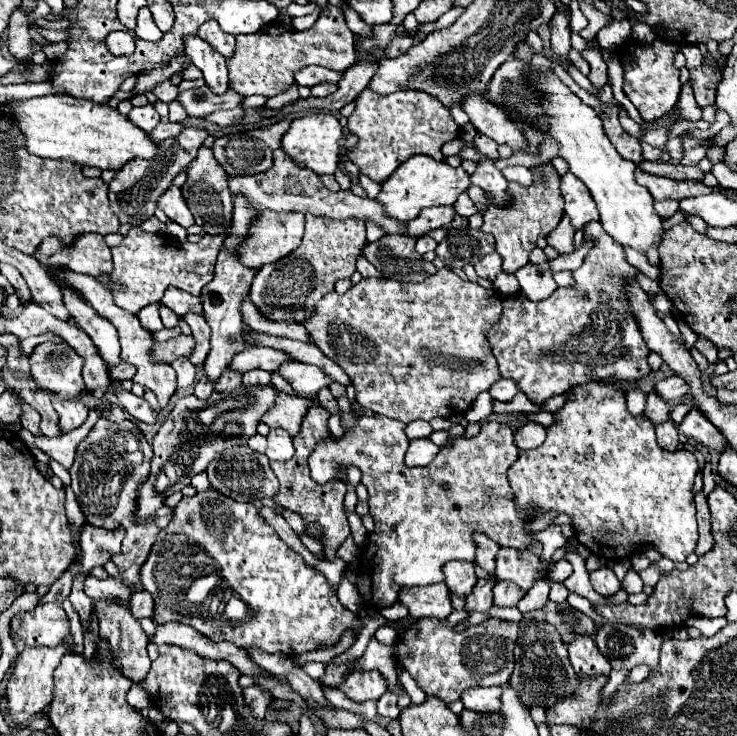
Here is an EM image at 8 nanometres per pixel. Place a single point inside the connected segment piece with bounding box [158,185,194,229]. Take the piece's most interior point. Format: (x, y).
(171, 201)

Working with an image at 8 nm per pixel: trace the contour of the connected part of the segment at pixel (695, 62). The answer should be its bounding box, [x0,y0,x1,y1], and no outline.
[680,45,703,69]

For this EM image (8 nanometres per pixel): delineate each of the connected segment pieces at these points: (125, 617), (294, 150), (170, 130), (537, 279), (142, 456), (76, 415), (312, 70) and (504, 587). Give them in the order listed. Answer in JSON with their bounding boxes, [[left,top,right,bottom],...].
[[94,601,150,683],[282,111,342,173],[150,123,184,141],[514,263,558,299],[70,417,152,529],[52,395,88,433],[296,67,342,87],[494,581,524,607]]

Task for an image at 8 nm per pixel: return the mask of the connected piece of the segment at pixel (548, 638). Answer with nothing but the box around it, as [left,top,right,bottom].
[508,609,580,707]

